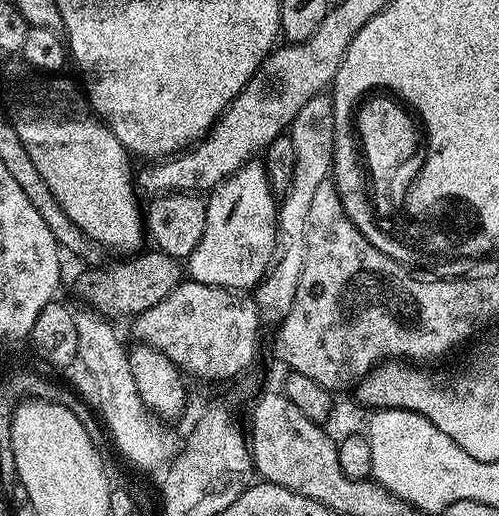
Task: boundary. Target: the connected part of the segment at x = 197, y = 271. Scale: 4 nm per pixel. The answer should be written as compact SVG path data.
M248 161L231 176L224 177L205 201L207 223L203 223L199 245L187 258L188 276L199 283L220 285L234 291L252 290L265 276L269 262L273 260L277 246L278 208L264 164Z

